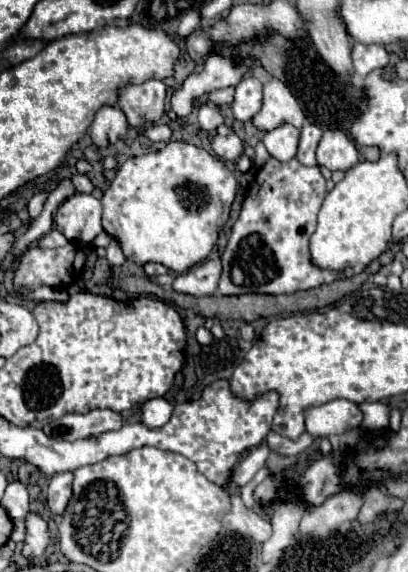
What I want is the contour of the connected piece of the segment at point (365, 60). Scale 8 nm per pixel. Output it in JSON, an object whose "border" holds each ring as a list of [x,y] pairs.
{"border":[[[354,43],[352,47],[352,63],[358,75],[366,77],[368,73],[376,69],[384,69],[390,65],[390,55],[386,47],[382,45],[364,45],[364,43]]]}

